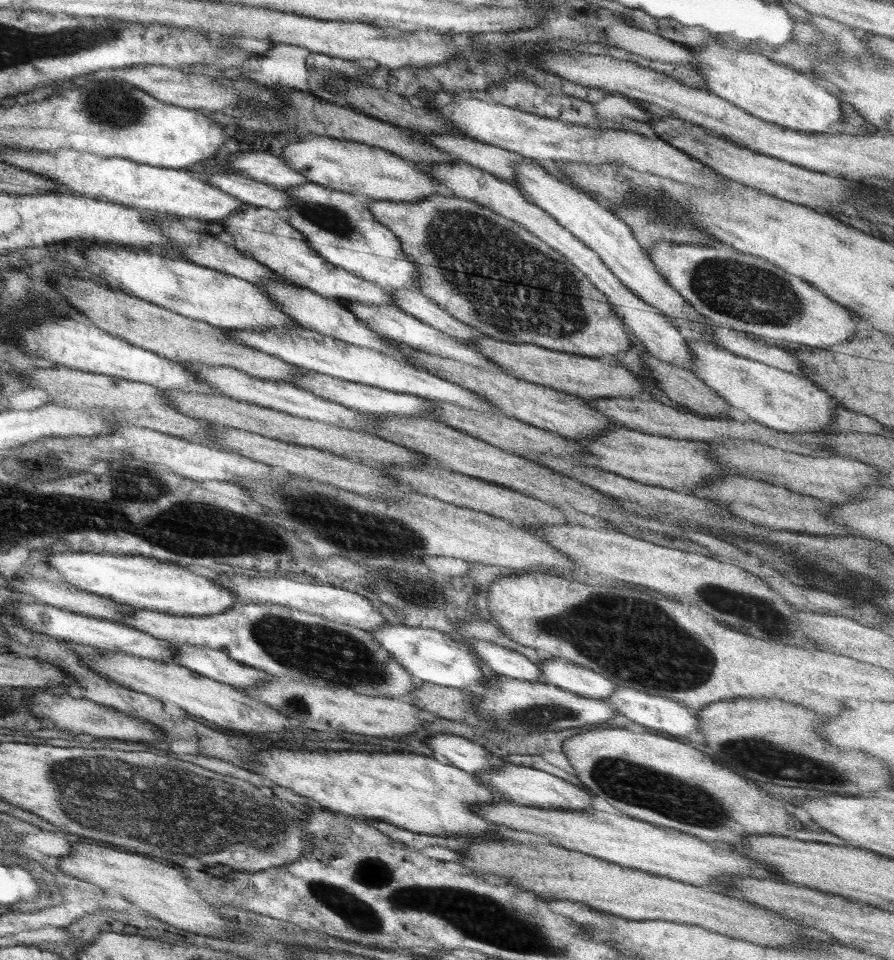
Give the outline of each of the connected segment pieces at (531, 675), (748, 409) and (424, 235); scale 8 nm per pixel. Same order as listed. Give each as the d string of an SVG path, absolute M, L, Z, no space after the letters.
M470 638L469 642L476 654L497 674L518 680L546 683L546 677L539 666L521 653L486 640Z
M688 339L688 347L692 351L692 366L689 369L698 375L709 388L718 392L718 395L724 401L737 409L742 409L750 417L750 420L787 433L816 432L821 435L825 432L824 428L831 426L832 420L834 420L835 409L838 408L838 405L832 396L821 390L808 377L795 375L791 372L758 362L757 360L732 354L726 349L706 344L706 342Z
M432 196L418 202L374 200L367 208L374 219L400 239L402 251L420 273L420 280L416 282L418 290L450 315L486 336L505 343L532 343L587 357L614 355L626 352L632 346L630 332L611 309L608 297L594 287L588 277L562 253L530 233L518 221L506 218L476 201L460 197Z

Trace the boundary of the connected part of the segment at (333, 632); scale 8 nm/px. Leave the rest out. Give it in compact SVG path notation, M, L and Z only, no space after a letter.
M244 603L222 614L206 616L176 616L134 609L117 622L171 643L214 648L235 662L318 688L348 689L360 695L406 699L421 683L380 646L370 631L286 605Z

